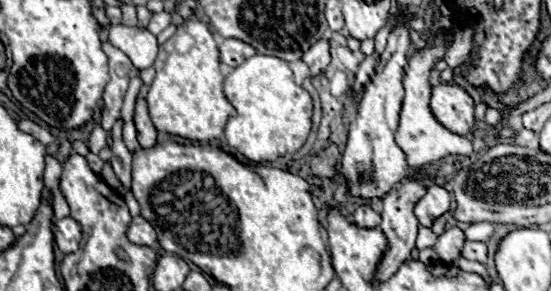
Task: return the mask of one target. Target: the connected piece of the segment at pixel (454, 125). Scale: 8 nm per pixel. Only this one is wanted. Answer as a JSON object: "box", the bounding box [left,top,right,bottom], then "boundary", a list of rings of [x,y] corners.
{"box":[432,83,476,137],"boundary":[[[440,83],[432,89],[432,113],[452,133],[470,137],[476,129],[474,99],[460,85]]]}

